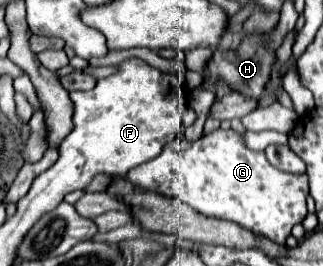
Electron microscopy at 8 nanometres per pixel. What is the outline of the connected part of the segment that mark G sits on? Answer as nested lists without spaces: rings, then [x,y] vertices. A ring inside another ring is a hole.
[[[217,129],[197,141],[187,141],[181,135],[167,143],[155,159],[127,171],[125,179],[161,195],[175,197],[205,215],[235,221],[275,243],[285,243],[291,227],[307,215],[307,175],[279,171],[267,161],[263,151],[247,149],[231,129]]]

